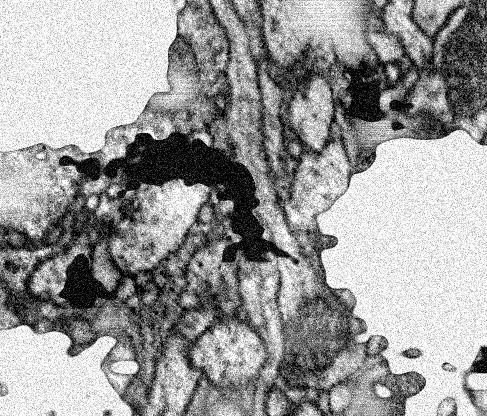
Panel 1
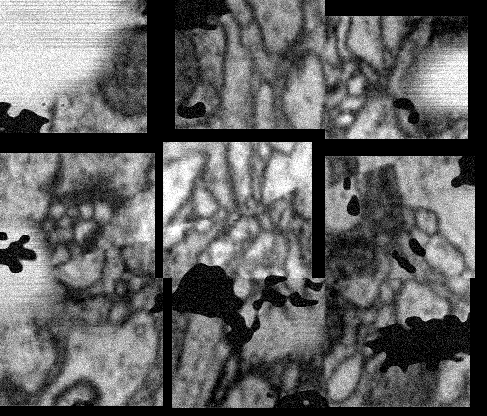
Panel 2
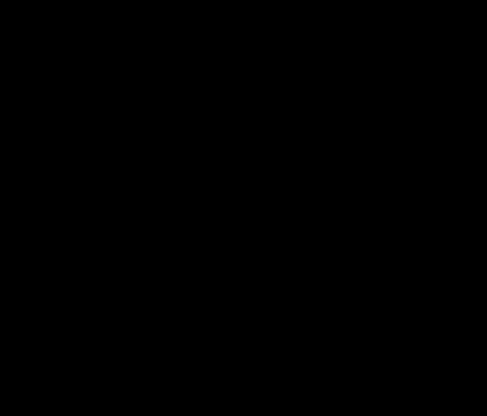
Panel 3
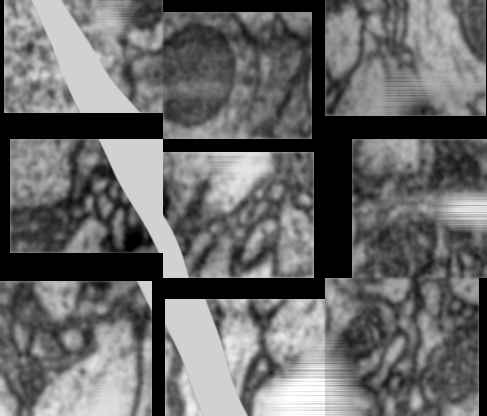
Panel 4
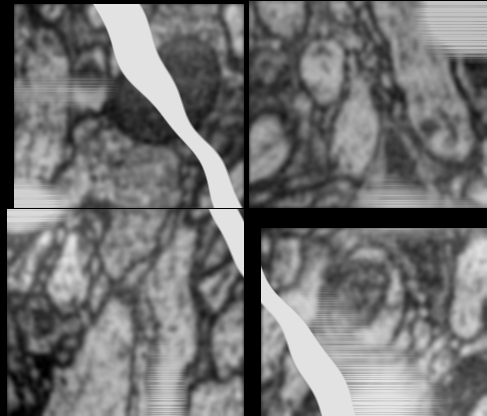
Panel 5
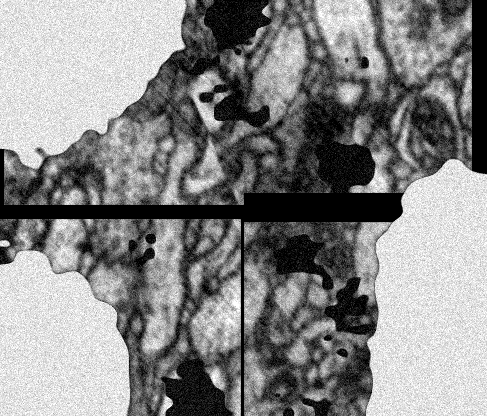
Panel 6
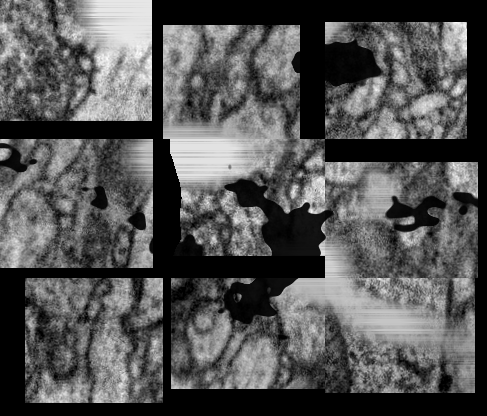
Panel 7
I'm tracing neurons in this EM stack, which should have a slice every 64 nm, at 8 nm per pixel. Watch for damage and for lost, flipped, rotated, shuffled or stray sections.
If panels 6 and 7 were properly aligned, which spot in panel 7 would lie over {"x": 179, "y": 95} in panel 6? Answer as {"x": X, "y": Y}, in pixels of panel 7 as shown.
{"x": 403, "y": 274}

